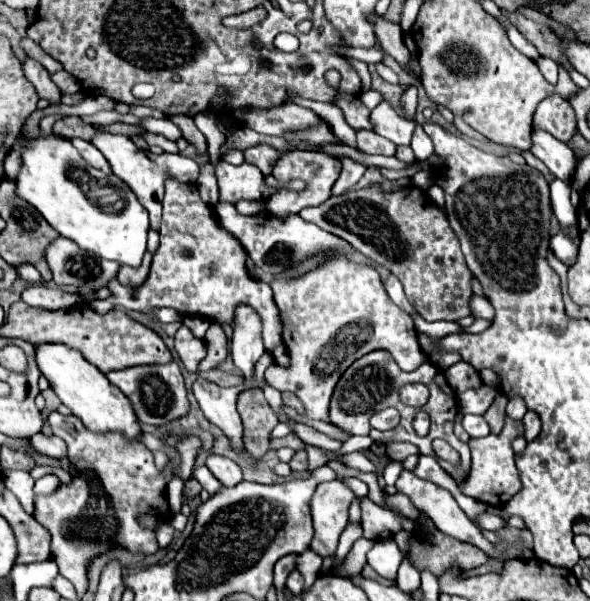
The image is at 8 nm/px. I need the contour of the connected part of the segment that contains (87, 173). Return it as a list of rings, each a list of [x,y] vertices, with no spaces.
[[[43,132],[35,142],[31,142],[23,150],[23,166],[17,176],[17,194],[25,198],[31,206],[35,206],[43,218],[65,238],[73,240],[77,246],[81,246],[87,252],[93,252],[95,256],[101,256],[105,260],[115,260],[119,264],[139,268],[141,258],[145,254],[147,246],[147,232],[149,232],[149,214],[147,210],[137,202],[131,188],[119,180],[117,176],[105,176],[97,168],[91,168],[79,152],[71,146],[69,140],[59,138],[55,134],[45,136]]]

